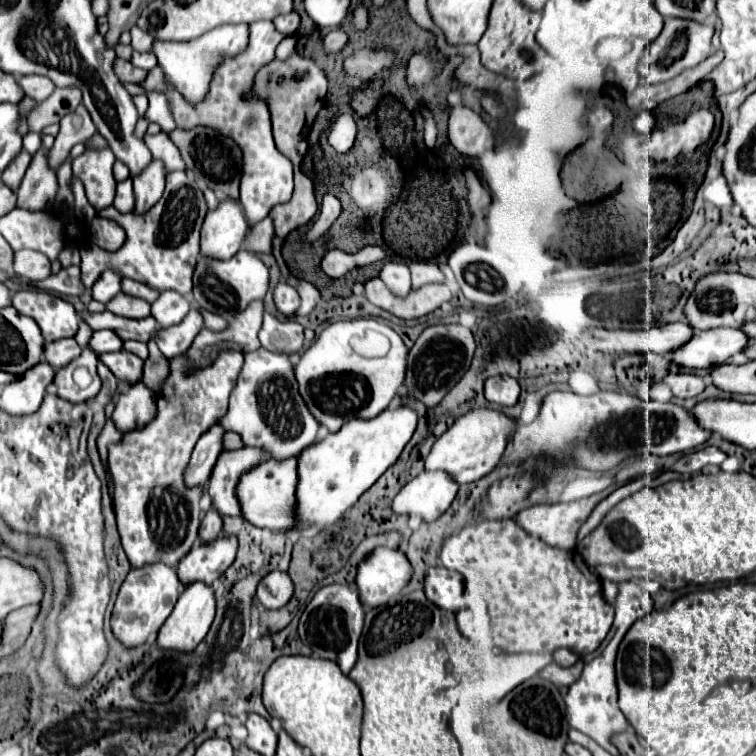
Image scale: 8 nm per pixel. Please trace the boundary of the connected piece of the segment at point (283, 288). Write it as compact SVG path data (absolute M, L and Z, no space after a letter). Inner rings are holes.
M280 282L274 290L274 302L282 314L294 316L296 310L300 308L300 294L286 282Z

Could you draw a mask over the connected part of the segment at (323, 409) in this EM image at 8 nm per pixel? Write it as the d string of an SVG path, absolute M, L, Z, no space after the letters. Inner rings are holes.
M358 318L324 328L318 340L302 354L294 372L310 412L328 432L338 432L352 418L372 418L388 408L404 384L406 358L404 340L388 324L374 318Z

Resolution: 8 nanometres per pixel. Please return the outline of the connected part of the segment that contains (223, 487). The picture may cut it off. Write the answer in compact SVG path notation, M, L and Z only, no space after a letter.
M240 448L240 450L224 450L212 470L208 494L212 496L214 508L222 516L242 516L240 504L236 502L236 484L240 476L248 472L248 468L256 468L268 460L268 452L260 452L260 448Z

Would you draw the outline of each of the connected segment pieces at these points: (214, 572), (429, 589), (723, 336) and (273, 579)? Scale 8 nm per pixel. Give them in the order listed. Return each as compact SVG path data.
M222 532L212 542L196 544L178 564L178 576L182 584L188 582L216 582L226 568L234 562L238 552L238 538Z
M442 566L430 568L424 578L424 592L432 604L446 612L458 614L460 610L466 608L462 576L448 568Z
M714 328L694 332L692 338L668 354L668 360L676 366L702 370L724 364L730 356L740 354L748 338L738 328Z
M270 572L268 576L264 576L264 580L258 584L256 590L256 598L270 610L282 608L284 604L288 604L288 600L292 598L294 592L294 584L292 578L286 572Z

